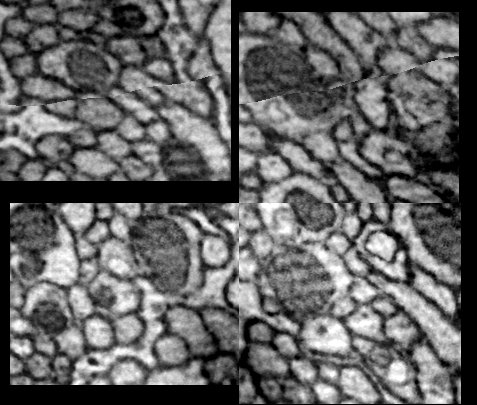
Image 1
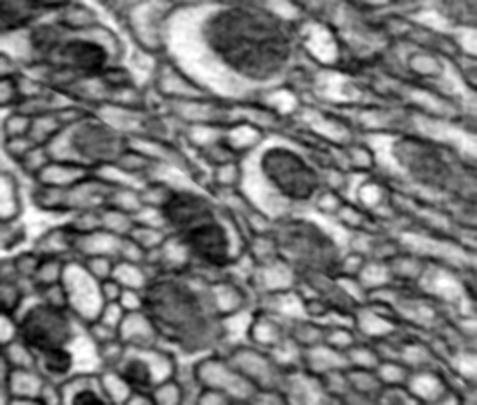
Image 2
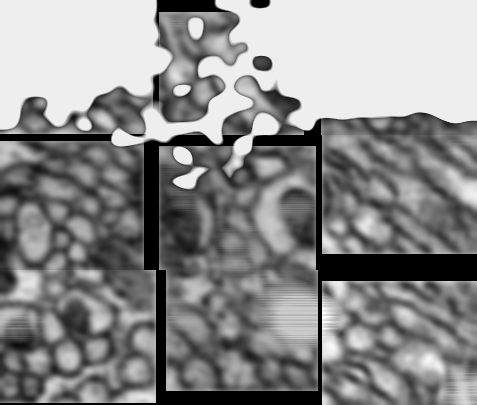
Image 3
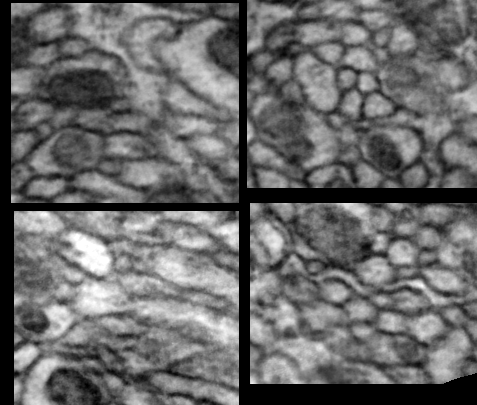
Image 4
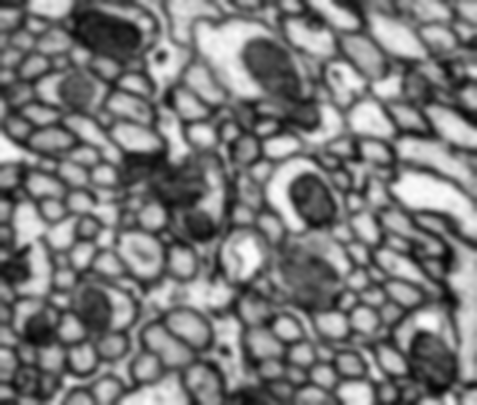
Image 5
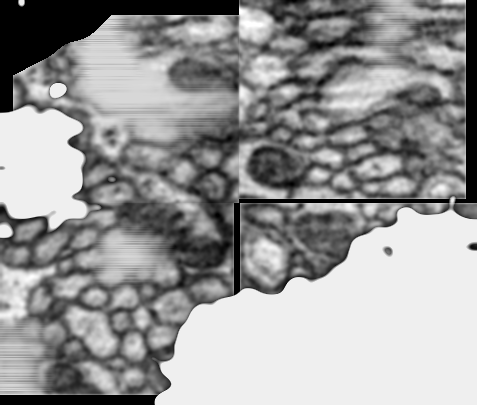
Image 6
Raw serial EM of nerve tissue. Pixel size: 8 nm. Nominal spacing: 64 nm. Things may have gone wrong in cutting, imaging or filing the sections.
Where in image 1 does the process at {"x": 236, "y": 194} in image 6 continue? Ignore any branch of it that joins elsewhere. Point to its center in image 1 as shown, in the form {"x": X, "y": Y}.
{"x": 247, "y": 199}

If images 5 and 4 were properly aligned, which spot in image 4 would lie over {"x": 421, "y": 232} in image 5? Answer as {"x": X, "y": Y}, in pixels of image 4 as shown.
{"x": 182, "y": 382}

